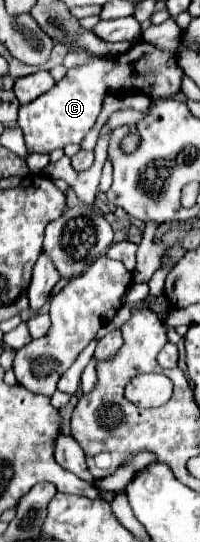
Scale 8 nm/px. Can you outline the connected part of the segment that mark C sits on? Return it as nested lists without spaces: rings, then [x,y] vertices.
[[[138,42],[132,46],[128,54],[120,58],[92,58],[88,64],[68,70],[68,74],[46,94],[36,98],[30,104],[22,104],[18,110],[18,124],[24,132],[28,152],[46,152],[50,154],[56,148],[64,148],[66,144],[80,144],[86,132],[94,126],[102,98],[112,90],[118,92],[138,92],[146,86],[152,86],[152,96],[170,98],[180,90],[180,80],[184,72],[178,66],[178,52],[168,54],[154,48],[148,42]]]

